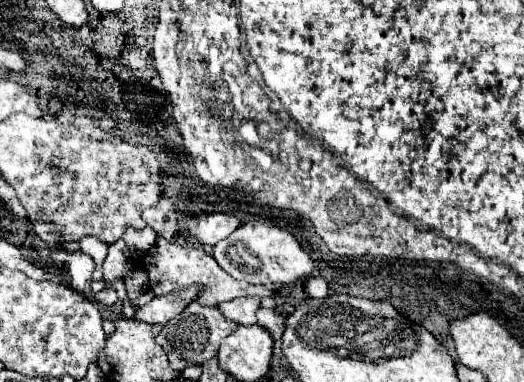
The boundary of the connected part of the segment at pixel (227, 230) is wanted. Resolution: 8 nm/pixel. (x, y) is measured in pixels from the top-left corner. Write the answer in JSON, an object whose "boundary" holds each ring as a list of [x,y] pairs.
{"boundary":[[[212,213],[200,219],[198,229],[196,229],[196,237],[200,243],[204,245],[216,245],[218,241],[226,239],[234,229],[240,227],[240,221],[234,215],[226,215],[226,213]]]}

